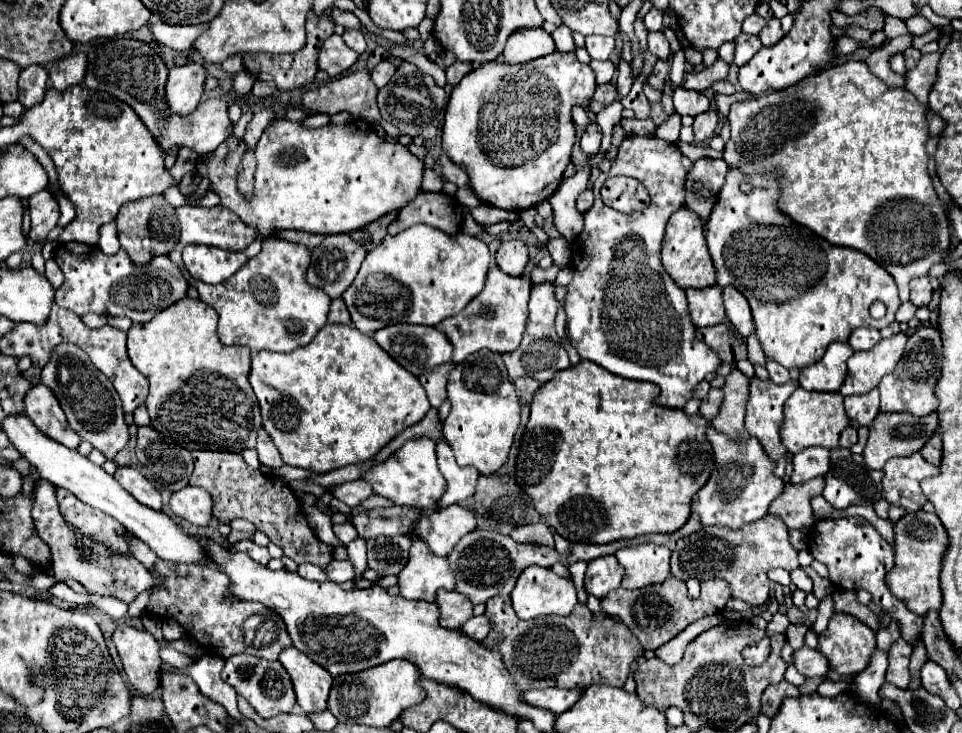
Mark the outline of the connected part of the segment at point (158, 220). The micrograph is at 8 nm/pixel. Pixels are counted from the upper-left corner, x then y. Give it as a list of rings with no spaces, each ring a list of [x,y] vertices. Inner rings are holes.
[[[162,196],[140,198],[136,202],[128,202],[120,208],[116,216],[118,226],[118,240],[120,246],[128,252],[134,264],[148,264],[154,256],[168,256],[180,238],[180,222],[176,218],[176,208],[164,202]]]

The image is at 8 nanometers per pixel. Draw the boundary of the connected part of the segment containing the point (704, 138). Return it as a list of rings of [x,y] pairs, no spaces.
[[[708,110],[708,112],[700,114],[700,116],[696,116],[692,128],[694,128],[696,142],[702,144],[702,146],[706,146],[710,142],[710,138],[714,136],[714,130],[718,128],[718,114],[712,112],[712,110]]]

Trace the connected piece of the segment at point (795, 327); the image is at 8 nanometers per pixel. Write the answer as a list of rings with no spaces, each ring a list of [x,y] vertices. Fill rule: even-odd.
[[[730,170],[710,214],[706,240],[718,272],[718,286],[724,288],[730,284],[748,300],[754,318],[754,334],[764,350],[764,356],[776,360],[788,370],[802,370],[810,364],[816,364],[816,360],[824,356],[828,344],[848,342],[856,328],[864,326],[882,330],[884,326],[892,324],[900,306],[900,298],[892,276],[888,276],[888,272],[870,256],[858,250],[832,246],[830,242],[824,242],[820,236],[812,234],[808,228],[794,224],[776,208],[778,196],[780,190],[774,176],[746,176],[738,170]],[[876,300],[884,302],[888,308],[882,320],[874,320],[868,312],[870,304]]]

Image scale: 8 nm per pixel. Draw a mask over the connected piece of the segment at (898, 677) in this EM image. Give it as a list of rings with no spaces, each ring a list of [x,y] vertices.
[[[902,638],[896,640],[888,652],[888,668],[886,668],[886,682],[906,690],[908,682],[910,682],[910,674],[908,674],[908,662],[910,662],[910,654],[912,648],[908,646],[908,642],[904,642]]]

